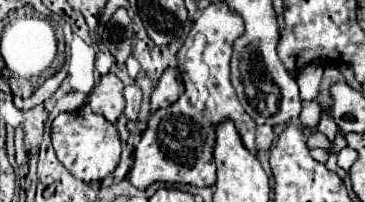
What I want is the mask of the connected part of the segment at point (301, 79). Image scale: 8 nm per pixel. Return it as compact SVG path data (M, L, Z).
M314 62L300 68L300 72L296 76L296 82L298 82L298 88L300 88L300 98L302 100L314 100L318 96L322 72L324 72L324 68L320 64L314 64Z

